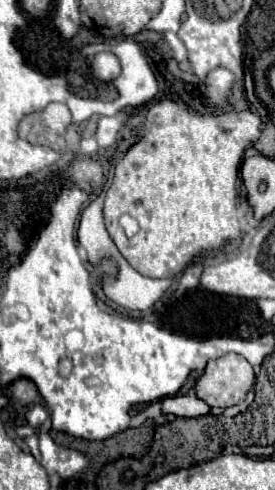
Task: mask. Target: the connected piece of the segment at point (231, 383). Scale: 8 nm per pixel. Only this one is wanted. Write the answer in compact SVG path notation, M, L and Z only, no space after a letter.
M227 353L207 363L205 373L195 383L195 393L209 407L233 407L245 401L255 383L253 367L237 353Z

